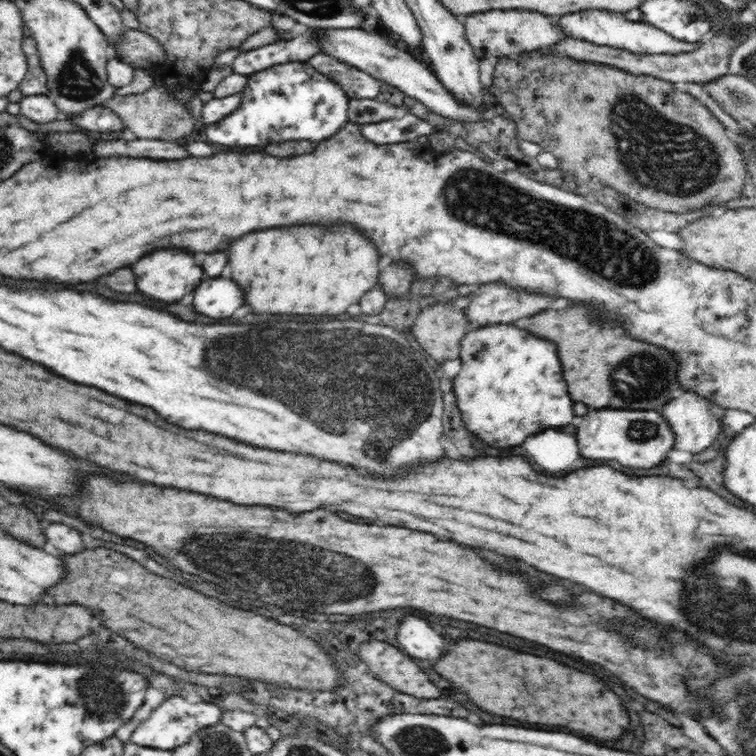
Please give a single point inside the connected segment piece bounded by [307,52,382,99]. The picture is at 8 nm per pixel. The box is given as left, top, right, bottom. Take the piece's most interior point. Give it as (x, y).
(356, 83)

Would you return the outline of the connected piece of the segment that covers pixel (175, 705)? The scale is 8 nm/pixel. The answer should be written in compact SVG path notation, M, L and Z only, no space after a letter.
M168 696L131 734L130 741L141 747L173 750L192 739L196 733L221 722L223 707L203 700L196 704L180 696Z

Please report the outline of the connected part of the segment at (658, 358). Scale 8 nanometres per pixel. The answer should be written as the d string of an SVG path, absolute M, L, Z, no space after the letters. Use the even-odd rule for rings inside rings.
M574 304L564 310L546 310L521 324L534 336L556 344L562 362L562 376L574 403L582 402L594 408L662 410L662 406L672 398L672 390L683 389L676 382L678 362L672 354L648 342L632 340L624 328L616 324L592 322L586 306Z

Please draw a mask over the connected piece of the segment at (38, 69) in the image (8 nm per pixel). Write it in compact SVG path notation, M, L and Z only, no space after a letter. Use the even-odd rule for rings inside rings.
M25 36L21 44L28 63L27 75L20 81L19 90L23 96L48 95L46 73L40 62L37 44L31 37Z

